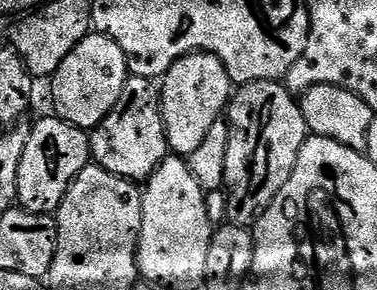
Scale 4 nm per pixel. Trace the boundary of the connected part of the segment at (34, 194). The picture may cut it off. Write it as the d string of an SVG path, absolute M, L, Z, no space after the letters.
M56 115L43 118L37 126L34 124L19 163L16 204L32 213L56 214L73 180L90 164L89 139L86 130L62 121Z

